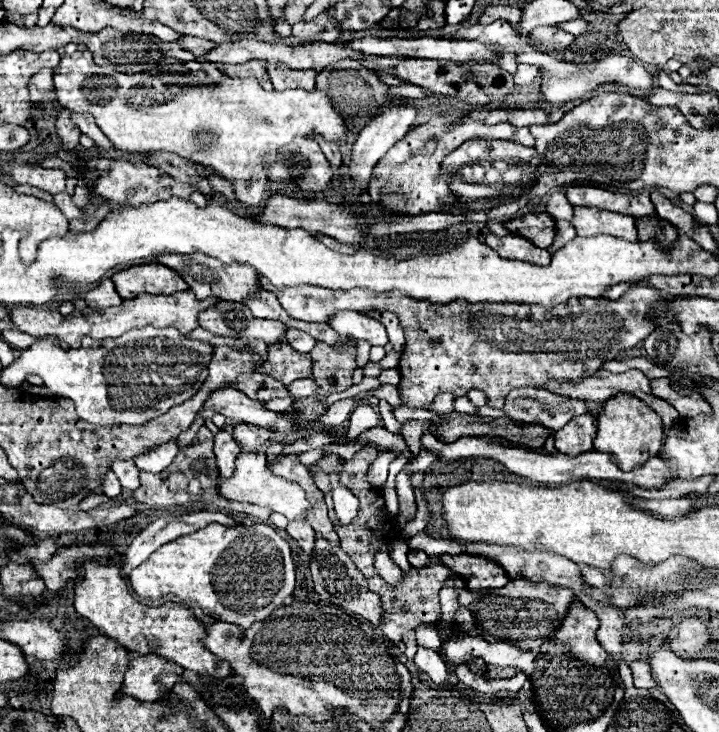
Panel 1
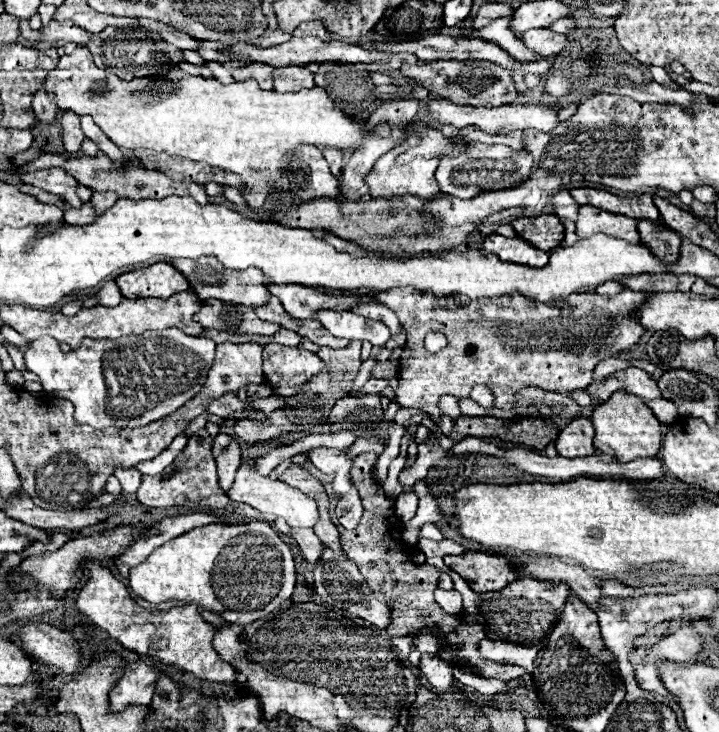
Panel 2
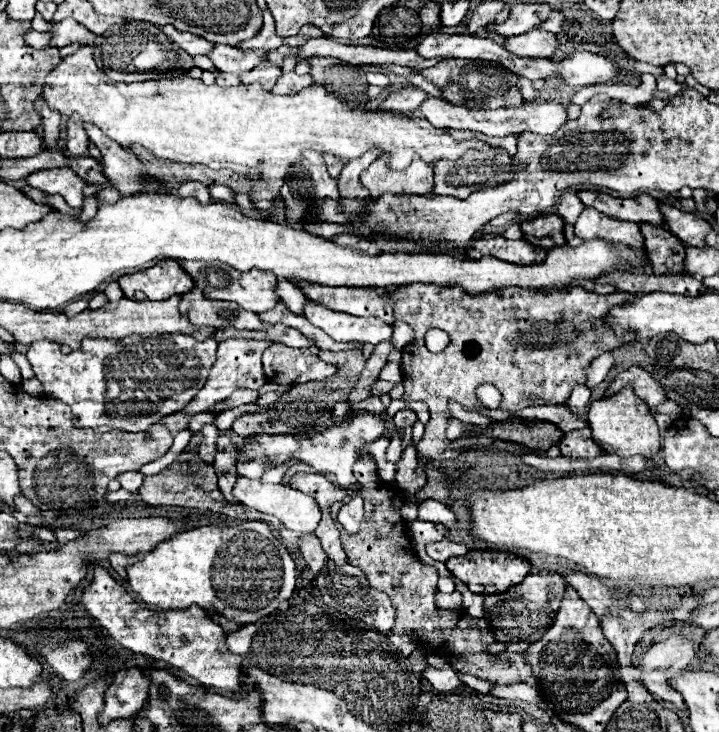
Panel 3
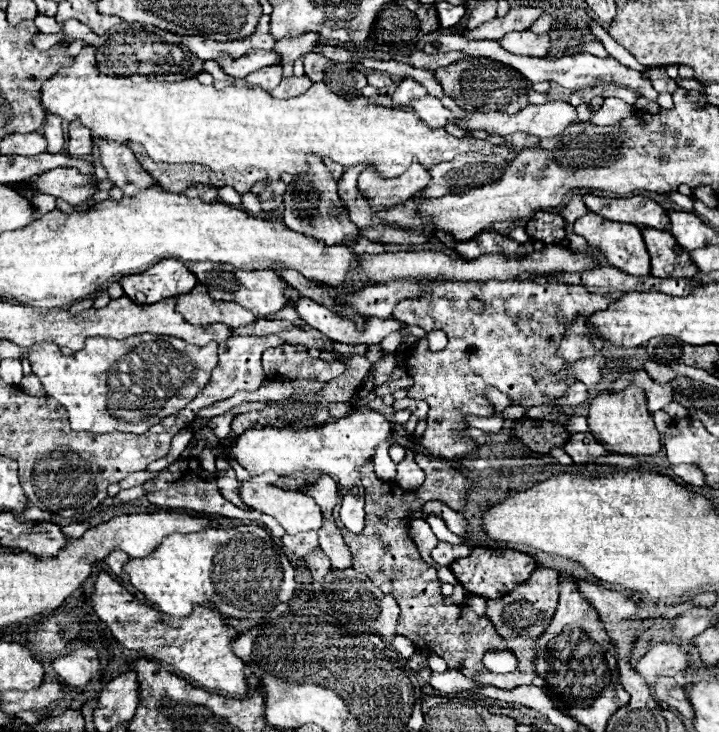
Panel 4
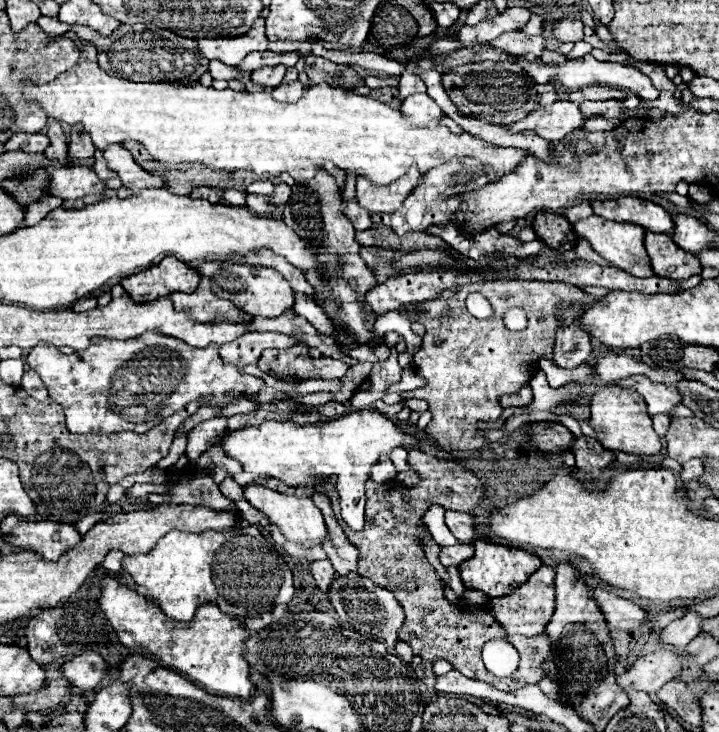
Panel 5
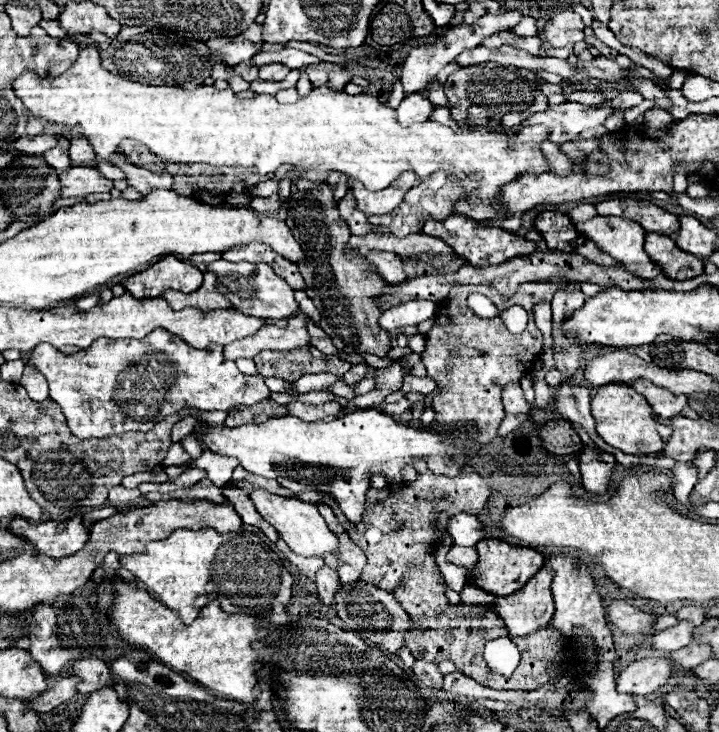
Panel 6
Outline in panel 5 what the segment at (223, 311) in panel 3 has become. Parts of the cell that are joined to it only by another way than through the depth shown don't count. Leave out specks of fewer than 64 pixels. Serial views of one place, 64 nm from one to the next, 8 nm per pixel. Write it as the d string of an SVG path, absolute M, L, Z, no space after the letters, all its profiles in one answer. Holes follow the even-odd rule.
M202 278L200 286L192 294L170 294L168 296L174 302L174 310L192 312L192 318L198 322L208 322L214 316L224 316L226 320L240 320L246 314L240 312L232 302L224 302L222 298L216 298L212 294L212 282L208 278Z

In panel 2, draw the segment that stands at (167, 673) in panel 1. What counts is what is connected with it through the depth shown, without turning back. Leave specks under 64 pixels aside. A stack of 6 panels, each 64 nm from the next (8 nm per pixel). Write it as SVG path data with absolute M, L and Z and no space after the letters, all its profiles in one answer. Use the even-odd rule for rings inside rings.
M134 662L124 668L122 678L110 690L110 712L122 712L128 706L148 706L154 694L154 686L162 672L146 662Z

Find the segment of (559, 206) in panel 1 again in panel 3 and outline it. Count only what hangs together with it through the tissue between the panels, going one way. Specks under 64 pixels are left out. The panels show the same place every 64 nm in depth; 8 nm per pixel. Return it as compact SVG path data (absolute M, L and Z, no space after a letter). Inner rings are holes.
M566 190L562 193L557 204L557 214L568 224L574 224L576 218L582 214L584 204L579 200L574 192Z

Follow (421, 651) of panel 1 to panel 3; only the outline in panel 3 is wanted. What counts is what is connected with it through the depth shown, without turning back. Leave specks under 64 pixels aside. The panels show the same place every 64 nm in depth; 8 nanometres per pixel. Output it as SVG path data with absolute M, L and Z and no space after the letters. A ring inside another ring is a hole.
M448 664L442 670L436 670L436 668L428 666L426 672L424 672L424 678L434 686L436 692L452 692L452 690L462 686L460 676Z

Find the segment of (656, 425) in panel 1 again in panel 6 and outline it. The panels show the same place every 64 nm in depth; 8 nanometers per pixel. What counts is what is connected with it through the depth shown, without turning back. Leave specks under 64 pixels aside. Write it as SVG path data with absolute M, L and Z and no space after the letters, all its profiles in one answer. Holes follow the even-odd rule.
M610 382L608 386L600 386L592 396L592 416L596 420L596 432L602 440L626 454L658 454L664 448L664 442L656 430L656 414L648 400L632 390L624 382Z

